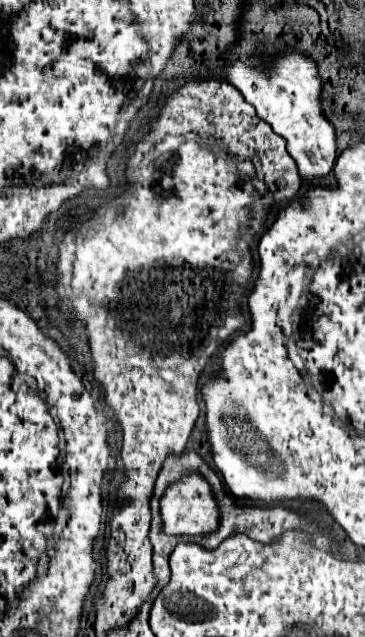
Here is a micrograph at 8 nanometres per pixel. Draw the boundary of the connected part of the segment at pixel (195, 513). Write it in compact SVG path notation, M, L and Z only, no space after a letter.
M191 469L183 473L183 477L175 479L163 493L161 501L161 531L165 535L173 537L207 537L219 529L221 523L221 511L219 511L219 501L215 499L211 485L207 479L197 471Z

